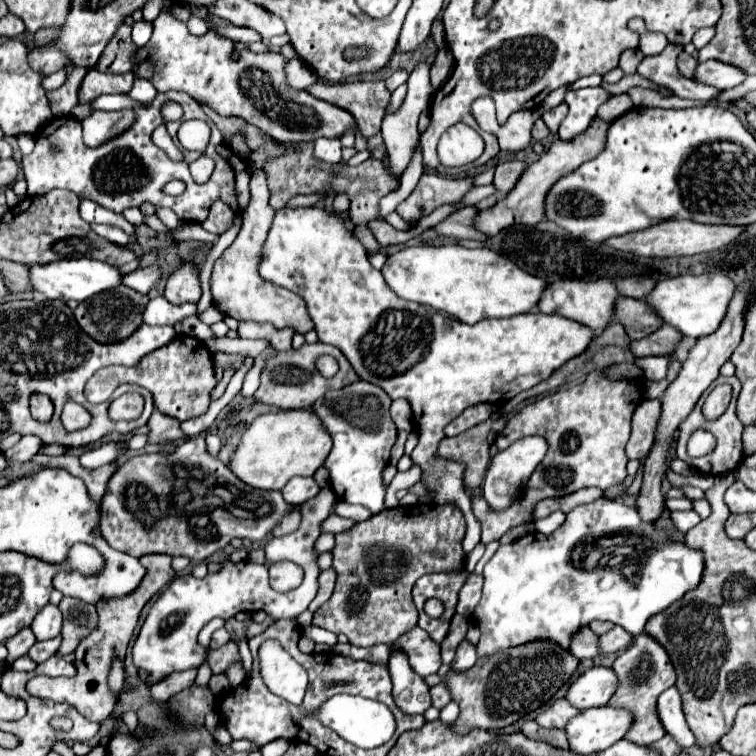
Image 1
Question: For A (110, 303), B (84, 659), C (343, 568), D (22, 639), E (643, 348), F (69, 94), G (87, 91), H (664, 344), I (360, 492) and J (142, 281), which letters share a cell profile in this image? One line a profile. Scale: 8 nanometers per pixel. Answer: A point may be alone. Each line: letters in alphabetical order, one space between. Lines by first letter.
A
B
C
D
E H
F
G
I
J

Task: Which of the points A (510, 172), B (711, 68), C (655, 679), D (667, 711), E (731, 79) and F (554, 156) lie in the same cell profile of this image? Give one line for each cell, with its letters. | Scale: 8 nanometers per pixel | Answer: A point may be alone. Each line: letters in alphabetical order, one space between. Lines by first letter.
A
B E
C
D
F

